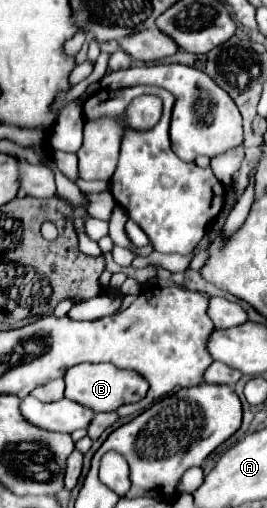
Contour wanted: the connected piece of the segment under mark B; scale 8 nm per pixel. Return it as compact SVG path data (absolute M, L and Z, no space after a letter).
M78 364L66 372L66 398L88 406L94 412L112 412L122 404L138 402L146 394L148 386L144 378L134 374L134 370L118 370L110 364Z

